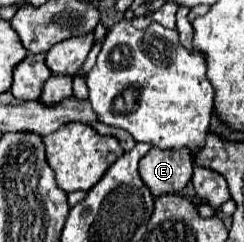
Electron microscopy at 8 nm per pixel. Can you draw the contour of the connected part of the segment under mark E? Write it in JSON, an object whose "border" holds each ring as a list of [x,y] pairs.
{"border":[[[151,147],[151,151],[139,161],[139,175],[151,193],[177,193],[193,175],[193,157],[187,149],[163,151]]]}

